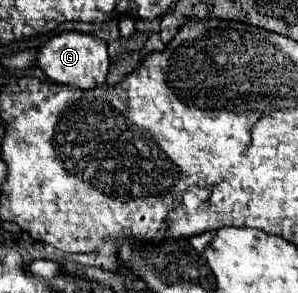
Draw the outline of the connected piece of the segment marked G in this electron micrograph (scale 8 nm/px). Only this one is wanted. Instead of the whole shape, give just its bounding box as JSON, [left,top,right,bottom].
[35,32,109,88]

